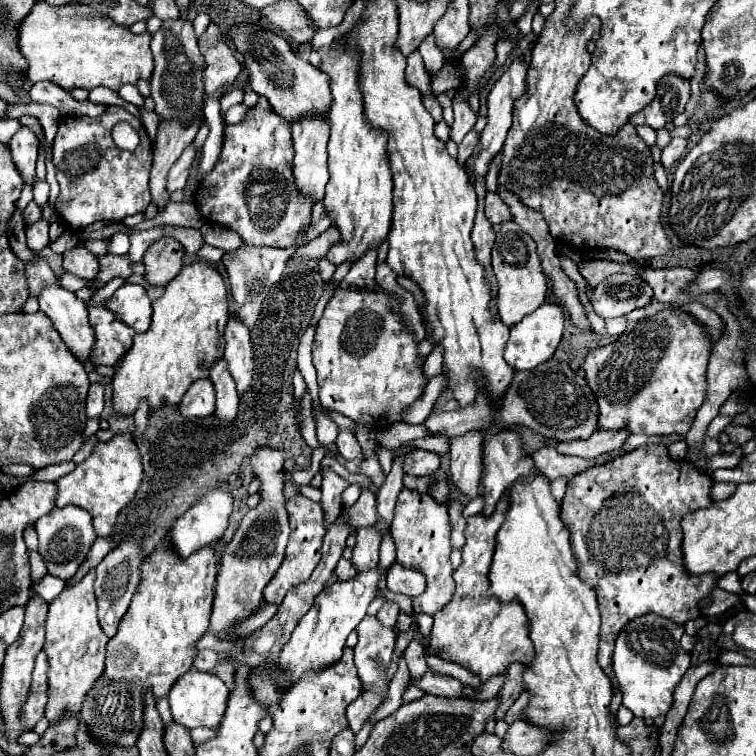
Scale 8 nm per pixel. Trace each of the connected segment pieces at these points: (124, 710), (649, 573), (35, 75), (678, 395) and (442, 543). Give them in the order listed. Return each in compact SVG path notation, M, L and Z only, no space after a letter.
M164 538L142 562L138 590L120 620L118 634L108 642L104 678L88 692L80 710L96 742L134 746L142 730L144 690L150 686L158 700L192 668L198 652L196 642L208 630L216 576L218 558L212 546L204 546L188 558L180 558L172 542Z
M640 446L624 456L618 456L614 460L608 460L602 466L592 466L580 474L576 474L570 482L568 482L568 490L564 494L562 500L562 520L566 524L566 528L570 530L570 542L572 542L572 550L576 554L576 562L578 562L578 574L584 582L592 584L598 592L598 608L600 608L600 618L602 618L602 626L600 626L600 650L598 650L598 662L604 668L604 672L610 676L612 680L612 642L616 640L616 634L622 630L624 624L628 624L634 616L638 614L646 614L646 612L654 612L660 614L668 620L674 620L676 624L686 624L690 618L696 620L700 616L700 608L698 602L708 596L712 592L712 588L716 588L716 578L708 578L708 574L704 574L704 578L688 578L688 574L684 574L684 566L680 566L680 518L688 512L692 512L694 508L704 508L708 506L712 500L708 498L708 490L712 486L712 478L704 472L700 472L692 462L688 460L672 460L668 456L666 446Z
M38 2L32 14L20 26L20 50L30 62L28 80L52 80L64 90L106 86L118 90L122 84L150 80L154 58L150 52L150 34L132 34L128 28L114 24L108 16L96 14L90 6L48 6Z
M658 312L624 332L608 346L590 350L584 356L586 382L598 402L598 430L630 430L632 434L686 434L698 408L704 402L706 366L710 358L710 338L702 326L682 312Z
M402 488L396 500L394 520L392 520L392 538L396 544L396 562L404 566L416 566L418 570L424 570L428 574L428 586L426 592L420 594L420 598L412 600L416 614L430 614L434 616L438 610L442 610L454 590L452 580L452 566L450 566L450 522L448 522L448 504L434 502L428 494L418 494L416 490Z

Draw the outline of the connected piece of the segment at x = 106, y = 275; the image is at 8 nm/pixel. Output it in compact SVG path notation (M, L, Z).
M104 254L100 260L100 272L92 284L92 292L100 290L102 286L106 286L112 278L122 276L128 278L132 274L132 264L128 262L128 256L112 256L112 254Z

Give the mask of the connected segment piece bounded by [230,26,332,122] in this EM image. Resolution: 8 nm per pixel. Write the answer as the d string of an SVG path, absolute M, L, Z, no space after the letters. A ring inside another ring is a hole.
M232 26L230 38L238 52L244 52L246 66L250 70L250 86L256 94L268 98L272 110L286 118L288 122L296 122L310 114L328 116L332 106L330 94L330 78L310 62L296 56L292 46L278 34L272 34L260 26Z

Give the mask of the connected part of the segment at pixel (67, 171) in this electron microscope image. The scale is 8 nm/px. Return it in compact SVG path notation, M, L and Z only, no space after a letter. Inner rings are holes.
M108 106L106 114L100 118L88 118L88 116L68 116L58 124L58 134L54 138L54 158L56 166L56 178L60 184L60 194L56 198L56 212L64 220L64 224L78 232L84 230L86 226L102 220L102 222L122 222L126 216L132 216L136 212L142 212L150 204L150 168L152 168L152 148L150 148L150 138L142 126L142 122L126 112L120 106ZM118 122L128 122L138 134L140 134L140 144L138 150L124 152L120 150L114 140L112 140L112 128Z

